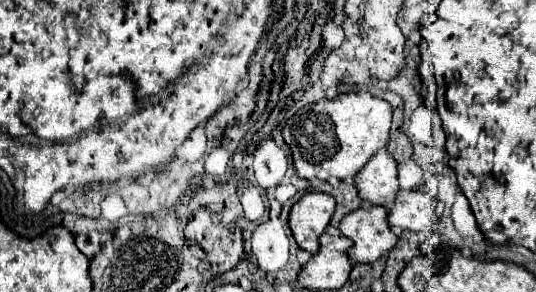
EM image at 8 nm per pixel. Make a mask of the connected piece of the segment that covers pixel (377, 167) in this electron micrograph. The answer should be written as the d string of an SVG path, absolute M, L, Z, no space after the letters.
M381 150L377 152L355 176L355 186L359 190L359 198L369 204L381 204L391 208L393 198L399 192L397 182L397 162L395 158Z

